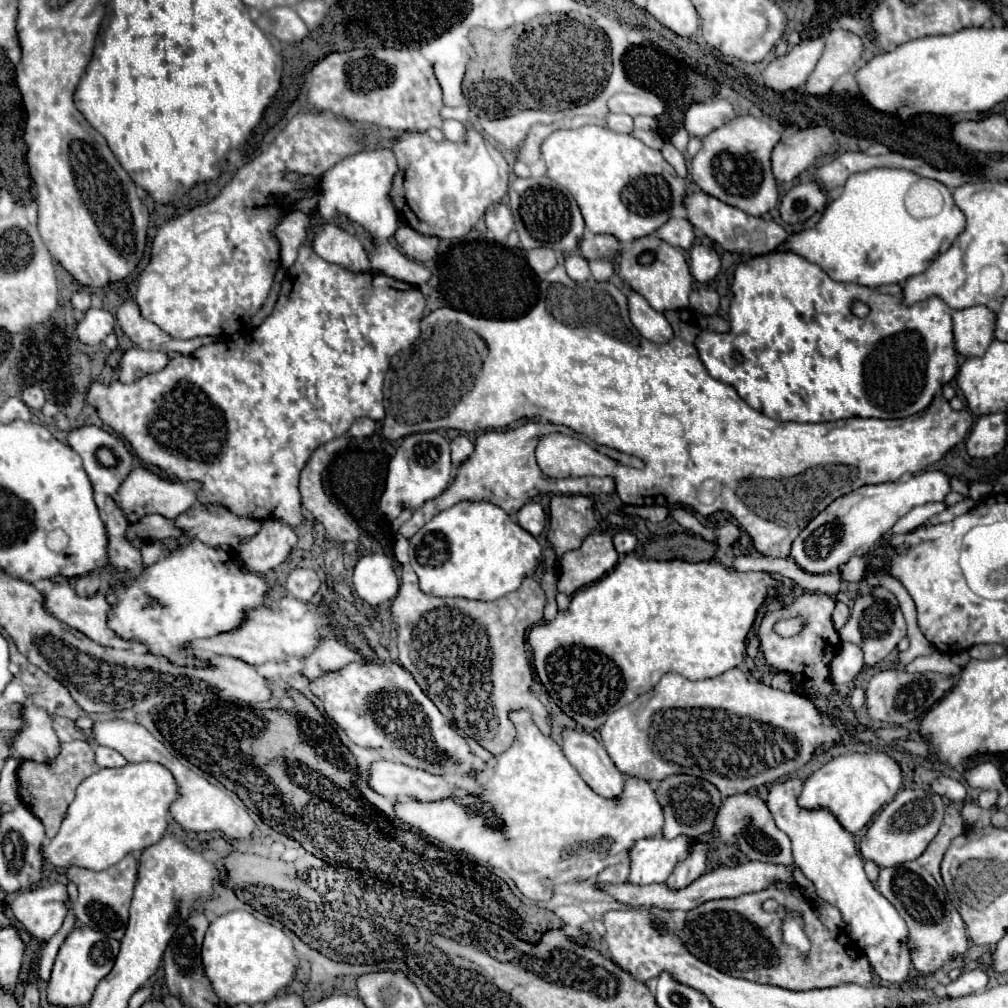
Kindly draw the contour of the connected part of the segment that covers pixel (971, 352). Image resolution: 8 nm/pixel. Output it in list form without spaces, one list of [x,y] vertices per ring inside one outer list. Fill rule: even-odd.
[[[984,305],[968,307],[952,313],[956,351],[964,357],[982,357],[994,341],[992,309]]]

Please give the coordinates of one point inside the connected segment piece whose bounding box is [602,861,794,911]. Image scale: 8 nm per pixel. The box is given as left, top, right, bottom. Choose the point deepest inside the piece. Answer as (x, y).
(725, 882)

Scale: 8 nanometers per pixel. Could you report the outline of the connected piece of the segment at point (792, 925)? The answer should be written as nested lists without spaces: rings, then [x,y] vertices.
[[[790,915],[784,925],[782,925],[782,931],[784,931],[784,941],[792,947],[796,947],[800,953],[808,953],[808,937],[802,929],[802,921],[796,917],[796,915]]]

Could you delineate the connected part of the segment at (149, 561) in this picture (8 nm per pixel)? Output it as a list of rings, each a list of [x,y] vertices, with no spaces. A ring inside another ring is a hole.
[[[148,541],[148,543],[144,543],[142,545],[142,563],[144,563],[144,567],[148,567],[148,565],[154,565],[156,561],[160,561],[162,557],[164,557],[164,547],[162,547],[162,543],[160,541]]]

